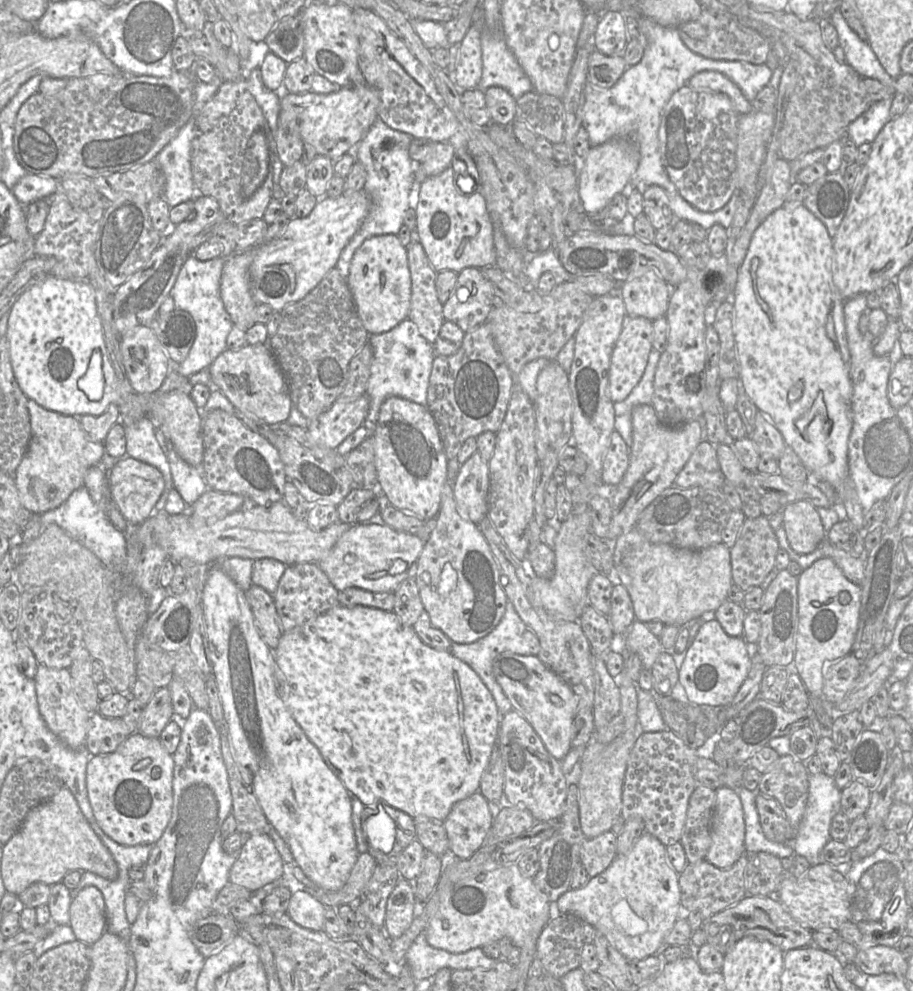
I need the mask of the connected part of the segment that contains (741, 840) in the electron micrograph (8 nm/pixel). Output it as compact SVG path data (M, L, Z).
M719 787L706 860L718 868L728 869L745 851L745 821L740 797L732 788Z

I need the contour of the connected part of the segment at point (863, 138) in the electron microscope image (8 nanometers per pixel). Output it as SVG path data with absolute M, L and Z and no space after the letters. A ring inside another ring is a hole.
M892 97L872 103L864 113L848 125L849 137L857 146L875 140L884 125L891 119L891 104Z

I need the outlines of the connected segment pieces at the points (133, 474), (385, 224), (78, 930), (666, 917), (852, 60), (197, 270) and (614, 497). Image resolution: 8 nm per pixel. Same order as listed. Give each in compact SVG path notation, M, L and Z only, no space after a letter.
M127 455L116 461L108 474L108 481L112 501L132 526L140 525L155 512L155 505L165 487L163 475L156 467Z
M379 117L353 151L356 161L366 168L367 179L364 191L370 198L371 208L362 225L341 251L336 268L347 278L355 251L362 243L375 235L398 234L404 224L404 216L409 206L409 194L415 181L415 163L409 156L409 145L414 137L394 130Z
M87 886L72 899L69 925L76 939L89 946L105 932L106 906L97 887Z
M645 833L629 853L615 857L611 865L580 889L569 889L557 901L555 911L573 915L602 932L609 942L628 960L638 961L658 953L665 937L682 915L679 874L668 861L666 846L654 835Z
M838 8L834 10L830 22L838 33L839 45L844 50L846 57L845 63L850 65L861 77L873 78L893 87L895 79L882 67L868 42L862 40L850 28Z
M190 254L170 292L175 308L188 311L196 324L196 337L186 359L179 365L175 365L176 370L188 378L201 370L208 369L214 360L227 349L226 340L234 324L225 309L220 293L224 263L223 257L200 261L194 254Z
M651 404L637 405L632 410L633 443L628 469L621 482L610 489L612 519L605 540L613 543L619 536L635 528L643 510L664 490L674 485L692 453L705 437L704 419L667 427L657 418Z

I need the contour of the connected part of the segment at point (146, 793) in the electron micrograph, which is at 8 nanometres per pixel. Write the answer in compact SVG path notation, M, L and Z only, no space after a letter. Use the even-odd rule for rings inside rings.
M138 732L129 735L114 752L91 756L87 764L86 786L93 815L99 827L121 845L154 845L163 835L172 817L173 774L173 755L163 748L159 738L146 737ZM144 759L150 759L150 764L142 770L134 771L133 766Z

